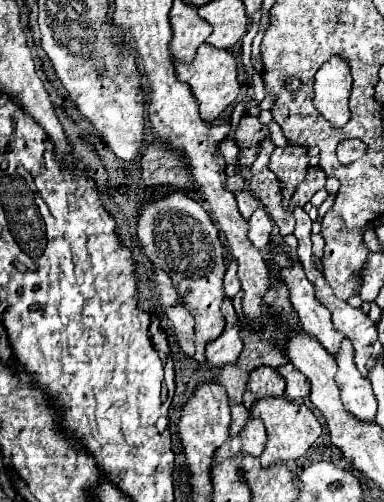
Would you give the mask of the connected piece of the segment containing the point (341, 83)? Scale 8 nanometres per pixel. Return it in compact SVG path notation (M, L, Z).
M333 56L315 74L313 106L335 128L343 128L349 120L347 96L351 92L351 82L351 68L343 56Z

